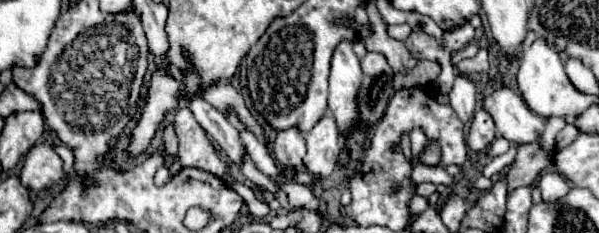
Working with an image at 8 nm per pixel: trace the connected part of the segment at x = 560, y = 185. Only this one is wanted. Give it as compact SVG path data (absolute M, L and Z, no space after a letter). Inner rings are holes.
M556 171L542 173L538 179L538 187L542 191L542 201L558 201L570 191L568 181Z

